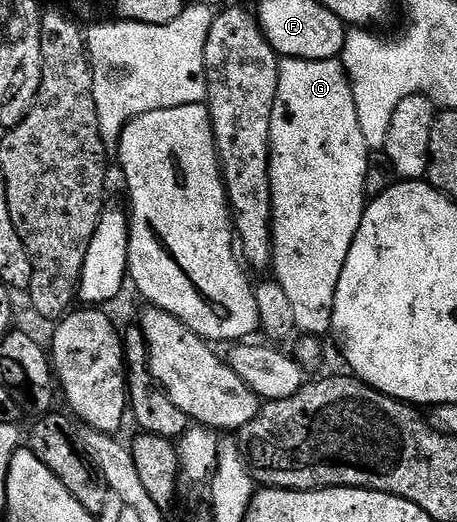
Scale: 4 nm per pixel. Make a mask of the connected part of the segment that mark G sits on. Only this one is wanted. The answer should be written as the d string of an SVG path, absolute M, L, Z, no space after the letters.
M280 59L277 98L273 102L273 118L271 119L271 268L274 279L281 286L281 290L285 290L289 302L293 302L295 326L300 333L303 331L304 337L323 338L323 335L326 337L330 333L337 282L341 282L341 270L345 270L345 258L349 258L349 250L357 238L357 230L361 226L363 212L369 203L369 197L365 190L368 155L369 149L365 142L365 134L361 134L361 122L357 122L357 106L353 102L351 78L343 68L342 59Z

